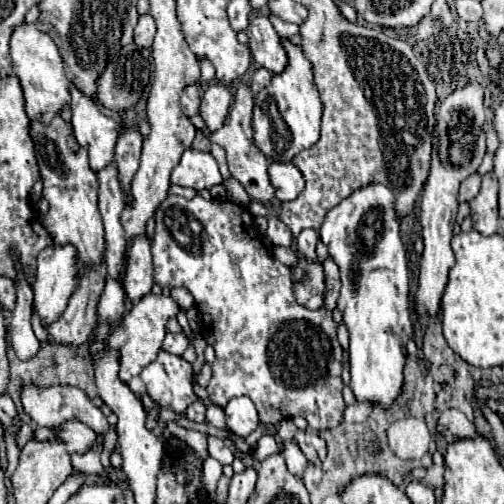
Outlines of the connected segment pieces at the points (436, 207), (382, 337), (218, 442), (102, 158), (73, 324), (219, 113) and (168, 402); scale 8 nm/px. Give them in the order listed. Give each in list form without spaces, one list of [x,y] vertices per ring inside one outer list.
[[[476,81],[462,89],[452,91],[442,103],[438,123],[432,141],[432,165],[424,183],[420,203],[420,223],[424,235],[424,255],[420,261],[420,287],[416,293],[416,311],[436,315],[440,311],[440,299],[448,283],[448,271],[454,265],[454,253],[450,247],[452,229],[458,213],[458,187],[472,175],[486,153],[486,137],[482,131],[484,121],[484,87]]]
[[[370,185],[356,191],[326,213],[318,233],[320,241],[328,249],[328,255],[340,267],[342,293],[338,299],[338,309],[342,311],[342,319],[350,337],[350,389],[358,401],[368,401],[388,409],[402,393],[406,343],[412,337],[410,275],[400,239],[400,223],[394,215],[394,193],[386,185]]]
[[[208,437],[208,453],[210,457],[218,459],[222,465],[232,465],[234,461],[234,453],[232,449],[228,449],[228,445],[220,439],[220,437]]]
[[[70,89],[72,95],[72,127],[76,141],[86,147],[90,169],[98,173],[114,161],[114,145],[118,139],[118,123],[104,117],[96,103],[82,95],[78,89]]]
[[[100,263],[98,269],[88,269],[78,283],[78,289],[70,297],[70,303],[62,317],[48,327],[48,335],[54,343],[78,347],[92,339],[98,323],[98,301],[106,279],[106,267]]]
[[[212,83],[204,97],[202,97],[202,105],[200,105],[200,117],[206,123],[206,129],[210,133],[218,131],[228,115],[228,107],[232,103],[232,93],[226,85],[222,83]]]
[[[160,349],[158,357],[144,367],[140,377],[152,401],[160,403],[162,407],[174,409],[180,415],[190,403],[198,399],[190,385],[192,365],[164,349]]]

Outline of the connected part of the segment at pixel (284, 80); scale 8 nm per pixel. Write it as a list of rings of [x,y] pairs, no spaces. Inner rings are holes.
[[[284,41],[288,51],[288,67],[284,73],[274,75],[266,91],[254,97],[254,117],[252,117],[252,143],[266,155],[270,163],[288,163],[292,157],[304,149],[310,149],[320,139],[320,117],[322,101],[312,83],[312,67],[298,45]]]

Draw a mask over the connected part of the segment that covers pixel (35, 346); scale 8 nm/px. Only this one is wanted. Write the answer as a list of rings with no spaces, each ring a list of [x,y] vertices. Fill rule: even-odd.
[[[18,267],[18,279],[16,279],[16,291],[18,291],[18,299],[16,299],[16,309],[12,311],[12,319],[10,319],[10,345],[12,349],[16,351],[18,359],[22,361],[28,361],[32,359],[38,349],[40,349],[40,343],[32,331],[32,325],[30,325],[30,317],[32,317],[32,289],[30,285],[26,283],[24,275],[20,273],[20,267]]]

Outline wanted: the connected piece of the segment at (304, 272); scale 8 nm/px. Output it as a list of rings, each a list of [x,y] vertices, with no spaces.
[[[300,259],[294,271],[294,295],[302,307],[320,309],[324,305],[324,271],[320,263]]]

